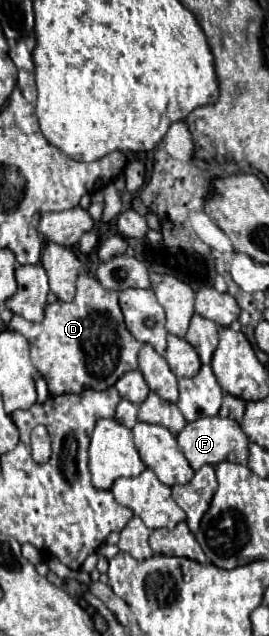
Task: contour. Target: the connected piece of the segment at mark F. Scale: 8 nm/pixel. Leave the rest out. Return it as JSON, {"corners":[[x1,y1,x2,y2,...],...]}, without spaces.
{"corners":[[201,417,197,421,191,421,183,427,183,431,177,435,177,443,183,451,183,455,187,457,189,465,197,471,203,465,217,465,219,461,233,461,233,463,247,463,247,455,249,455,249,439,243,433,243,429,239,427,237,421,227,419,227,417]]}

